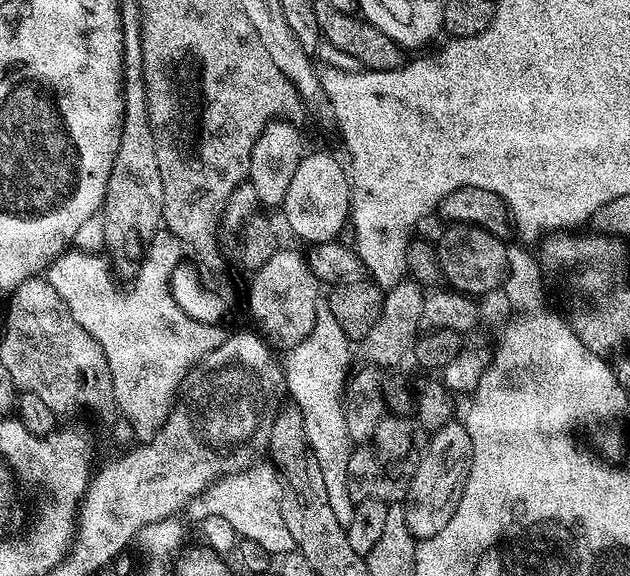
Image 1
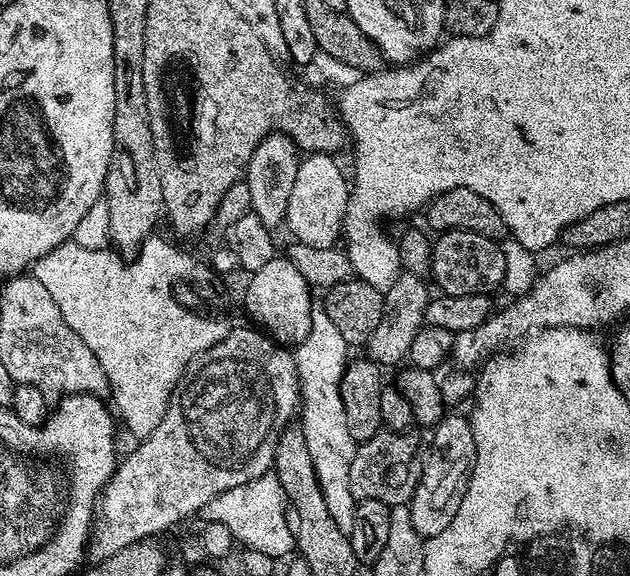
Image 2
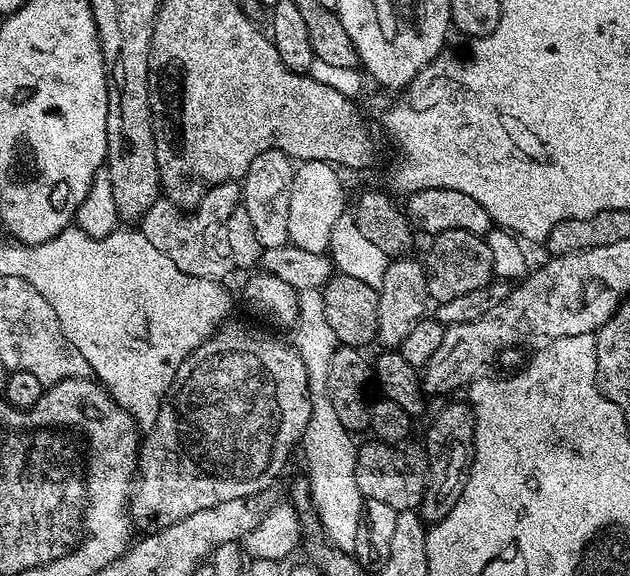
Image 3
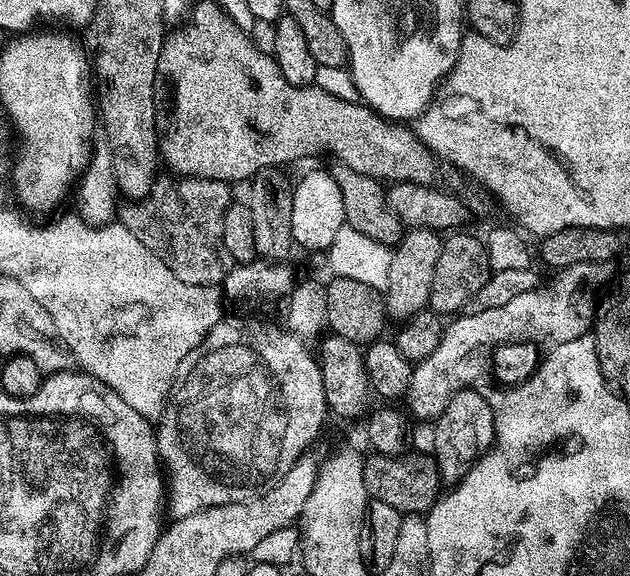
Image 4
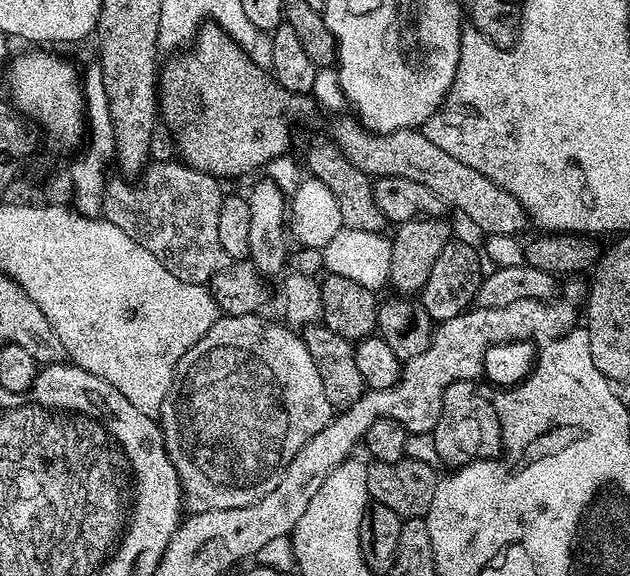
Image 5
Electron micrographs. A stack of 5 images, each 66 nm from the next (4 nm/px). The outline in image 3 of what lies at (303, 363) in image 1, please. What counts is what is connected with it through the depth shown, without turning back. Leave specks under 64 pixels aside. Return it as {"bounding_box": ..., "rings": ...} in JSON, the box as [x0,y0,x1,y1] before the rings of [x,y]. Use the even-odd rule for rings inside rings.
{"bounding_box":[294,289,365,552],"rings":[[[321,289],[302,290],[300,293],[300,319],[295,325],[294,347],[308,371],[308,389],[312,395],[310,422],[304,431],[302,452],[308,459],[306,475],[312,486],[312,503],[319,515],[324,535],[343,552],[351,552],[354,537],[358,535],[358,518],[362,514],[365,499],[358,490],[354,478],[356,469],[356,450],[358,447],[353,433],[342,426],[334,402],[328,397],[328,375],[330,358],[334,358],[338,341],[330,322],[326,322],[326,302]]]}

